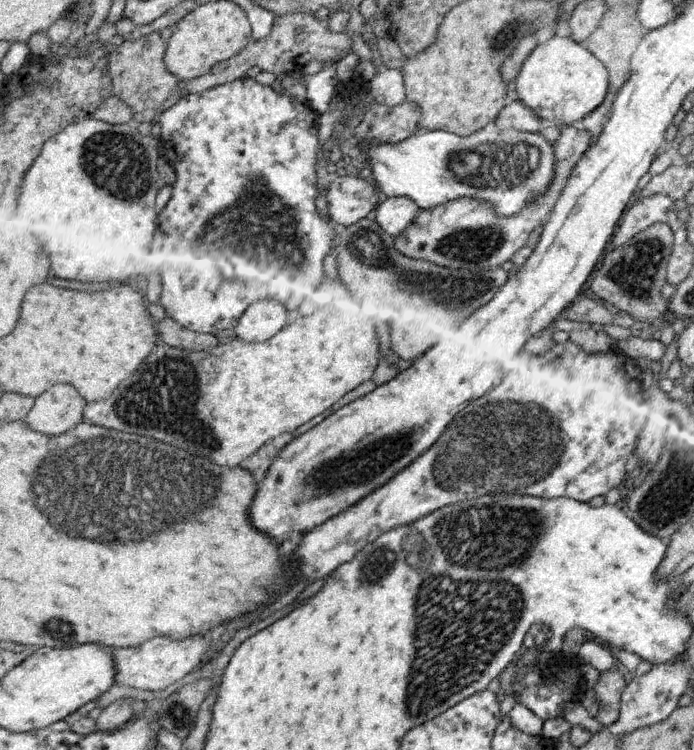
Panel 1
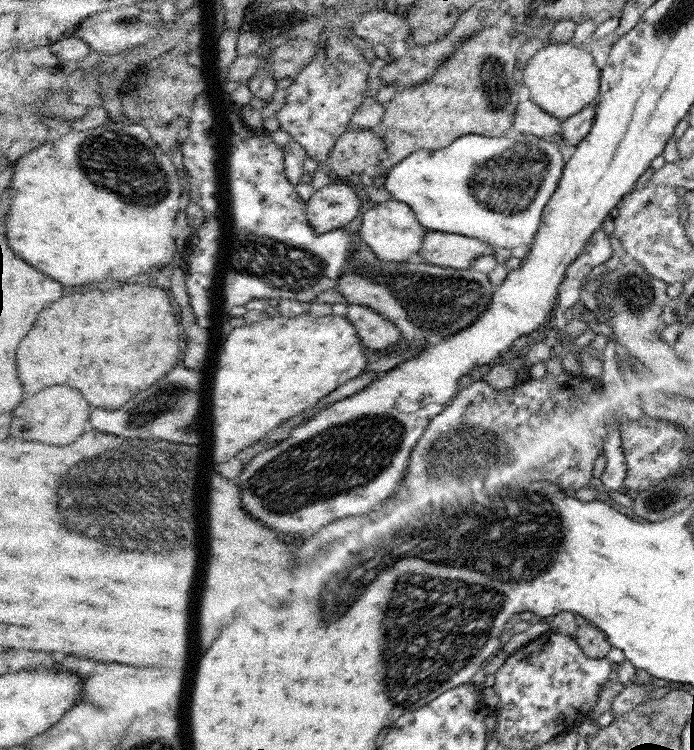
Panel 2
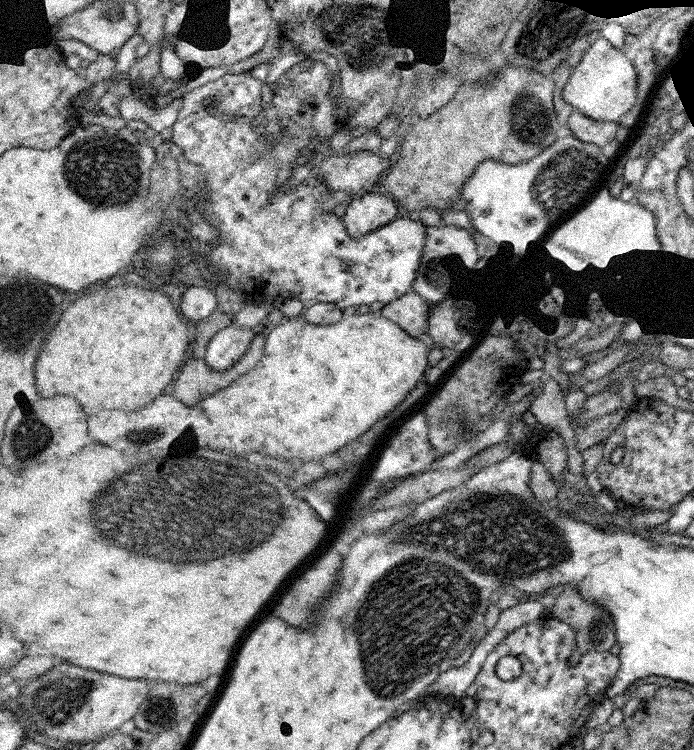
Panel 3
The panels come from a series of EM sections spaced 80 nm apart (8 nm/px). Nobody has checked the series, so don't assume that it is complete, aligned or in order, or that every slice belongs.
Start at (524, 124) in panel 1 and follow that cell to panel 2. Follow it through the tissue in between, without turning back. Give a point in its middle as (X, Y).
(530, 119)

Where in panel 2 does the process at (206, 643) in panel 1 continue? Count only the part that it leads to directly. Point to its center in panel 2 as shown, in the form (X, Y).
(135, 688)

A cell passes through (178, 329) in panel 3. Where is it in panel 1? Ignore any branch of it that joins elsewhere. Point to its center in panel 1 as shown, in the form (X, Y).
(95, 340)

